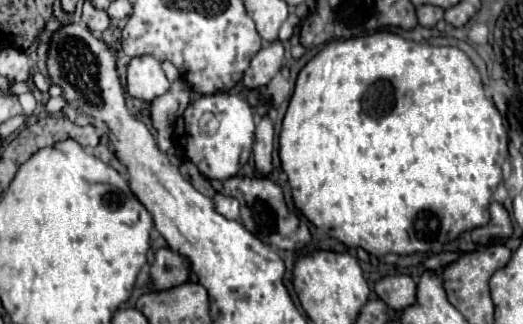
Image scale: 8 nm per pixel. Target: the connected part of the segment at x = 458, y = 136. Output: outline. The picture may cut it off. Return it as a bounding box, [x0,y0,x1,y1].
[278,31,506,257]

